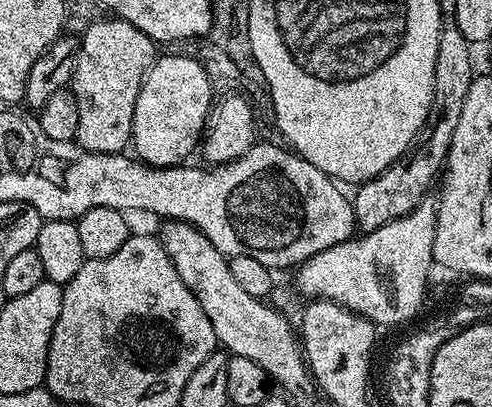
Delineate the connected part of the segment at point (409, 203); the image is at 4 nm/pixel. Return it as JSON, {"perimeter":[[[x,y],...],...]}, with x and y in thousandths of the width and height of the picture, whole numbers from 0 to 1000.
{"perimeter":[[[927,59],[898,61],[892,128],[884,138],[880,243],[860,314],[809,398],[795,403],[754,442],[732,450],[724,459],[726,479],[715,479],[717,531],[736,568],[760,565],[835,523],[874,474],[872,455],[890,445],[917,364],[917,334],[925,334],[933,283],[941,275],[941,253],[949,246],[949,224],[965,189],[953,123],[957,108],[945,96],[941,79],[933,79]]]}

